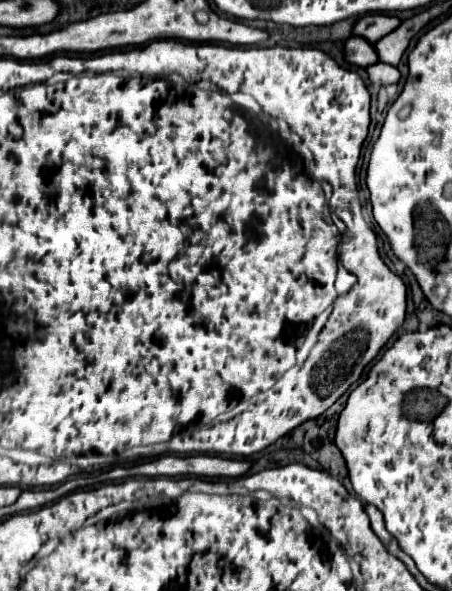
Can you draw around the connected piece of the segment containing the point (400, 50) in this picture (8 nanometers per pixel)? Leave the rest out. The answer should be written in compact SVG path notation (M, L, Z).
M412 18L404 20L392 34L384 36L382 40L376 42L376 52L378 52L378 60L386 62L390 66L398 66L402 54L406 52L406 48L410 46L410 40L416 36L416 28Z

